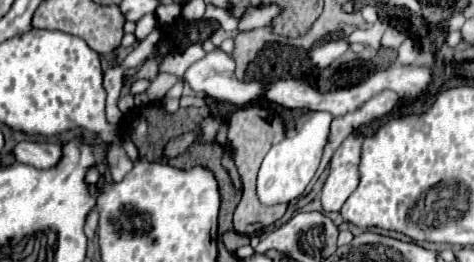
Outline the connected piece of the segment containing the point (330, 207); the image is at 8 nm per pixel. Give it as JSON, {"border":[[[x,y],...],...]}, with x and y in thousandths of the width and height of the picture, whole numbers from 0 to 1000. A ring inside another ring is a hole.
{"border":[[[736,515],[707,576],[694,637],[694,676],[677,729],[677,782],[686,813],[719,805],[724,775],[757,706],[757,615],[762,615],[762,515]]]}

